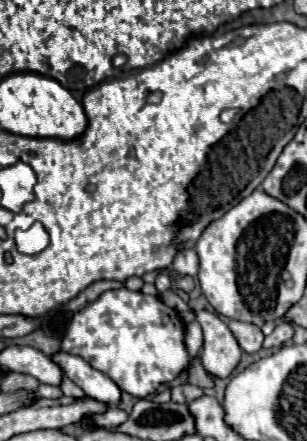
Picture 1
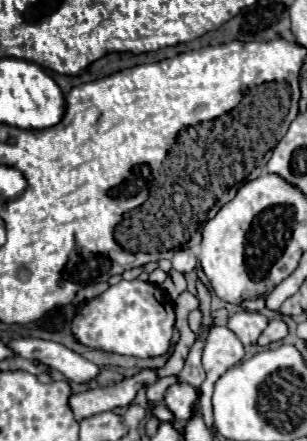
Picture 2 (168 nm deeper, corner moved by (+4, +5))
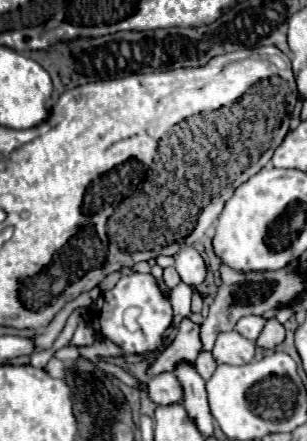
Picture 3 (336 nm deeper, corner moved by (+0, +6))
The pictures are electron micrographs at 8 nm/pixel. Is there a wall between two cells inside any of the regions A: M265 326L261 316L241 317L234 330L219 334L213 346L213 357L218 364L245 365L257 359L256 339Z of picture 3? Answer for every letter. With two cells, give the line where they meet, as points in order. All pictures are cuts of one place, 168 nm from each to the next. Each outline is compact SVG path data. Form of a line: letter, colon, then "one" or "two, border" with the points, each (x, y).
A: two, border (233, 330), (244, 336), (255, 342)

